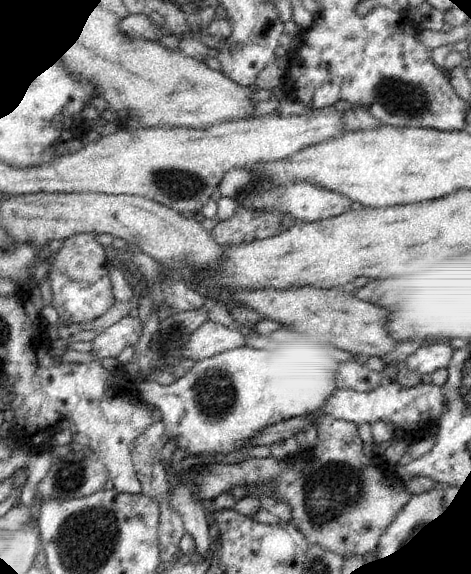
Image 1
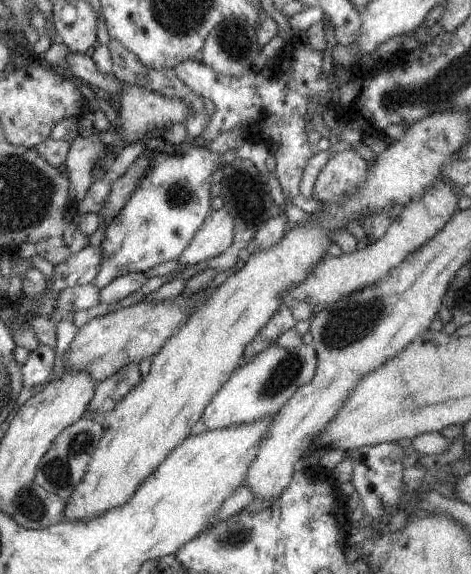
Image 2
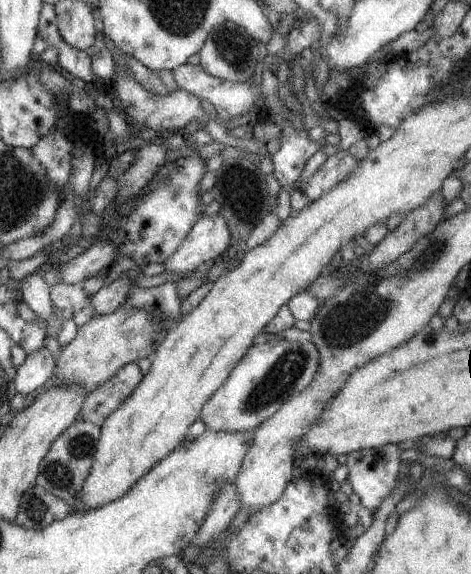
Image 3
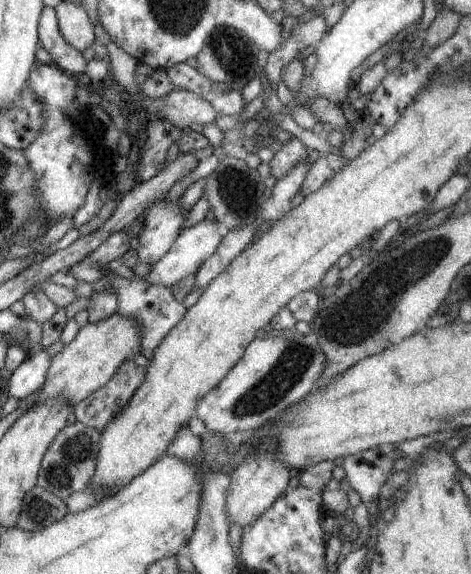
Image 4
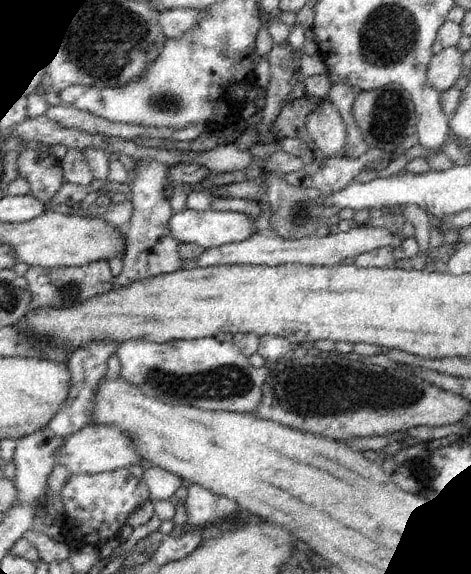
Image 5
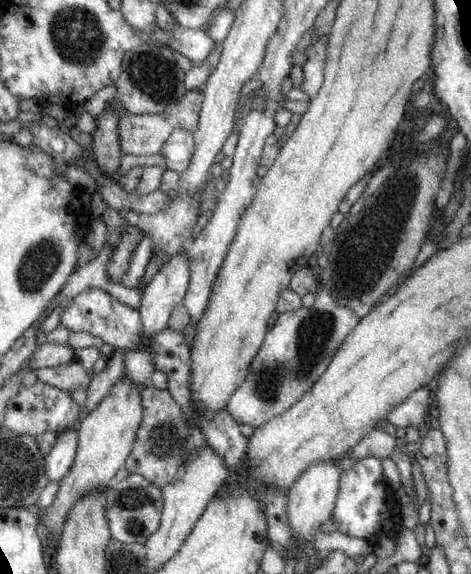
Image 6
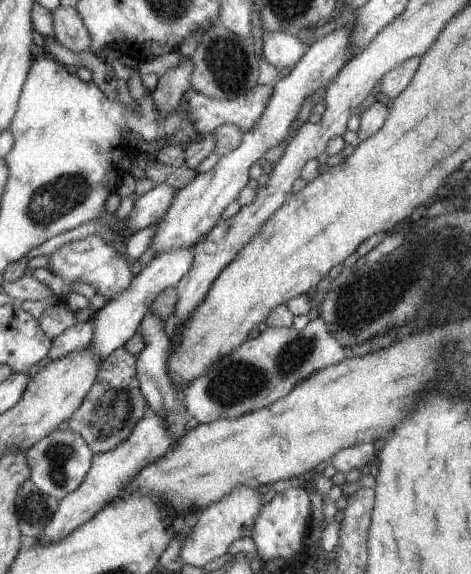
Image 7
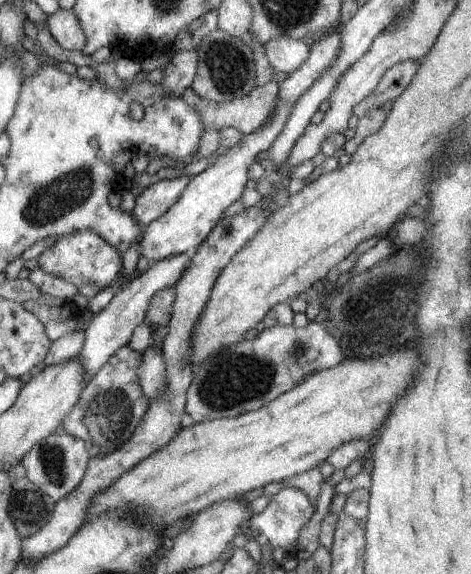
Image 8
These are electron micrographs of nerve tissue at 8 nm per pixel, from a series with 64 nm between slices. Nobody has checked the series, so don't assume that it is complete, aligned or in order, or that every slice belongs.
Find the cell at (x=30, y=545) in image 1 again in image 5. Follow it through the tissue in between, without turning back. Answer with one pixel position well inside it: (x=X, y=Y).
(x=446, y=66)

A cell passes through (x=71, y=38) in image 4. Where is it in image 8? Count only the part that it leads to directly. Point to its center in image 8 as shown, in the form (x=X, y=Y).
(x=65, y=27)

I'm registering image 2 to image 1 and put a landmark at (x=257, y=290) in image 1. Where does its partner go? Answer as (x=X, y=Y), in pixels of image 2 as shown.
(x=217, y=299)

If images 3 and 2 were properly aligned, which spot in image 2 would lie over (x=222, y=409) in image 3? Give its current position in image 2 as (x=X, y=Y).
(x=222, y=409)

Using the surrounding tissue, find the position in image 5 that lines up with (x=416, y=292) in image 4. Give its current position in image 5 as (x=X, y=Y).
(x=364, y=414)

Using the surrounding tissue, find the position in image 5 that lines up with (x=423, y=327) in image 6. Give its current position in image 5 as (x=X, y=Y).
(x=285, y=472)

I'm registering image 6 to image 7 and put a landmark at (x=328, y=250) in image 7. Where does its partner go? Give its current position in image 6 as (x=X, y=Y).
(x=310, y=221)

